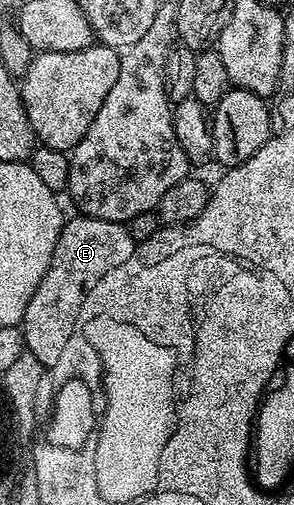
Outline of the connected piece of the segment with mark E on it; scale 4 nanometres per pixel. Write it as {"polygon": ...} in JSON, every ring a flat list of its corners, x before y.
{"polygon":[[87,216,69,217,58,236,58,244,54,244,54,256,50,260,50,268,46,268,46,276,42,276,42,284,30,296,30,304,26,304,26,312,22,329,26,350,34,354,45,368,55,368,58,359,65,350,65,341,78,320,78,307,81,297,88,293,118,264,130,260,137,243,133,242,127,225,122,222,98,220]]}

